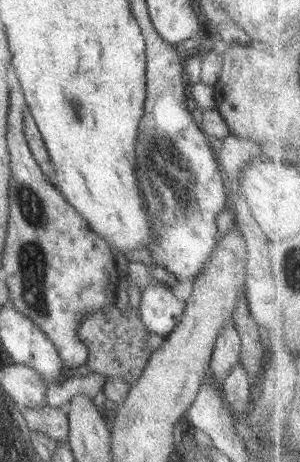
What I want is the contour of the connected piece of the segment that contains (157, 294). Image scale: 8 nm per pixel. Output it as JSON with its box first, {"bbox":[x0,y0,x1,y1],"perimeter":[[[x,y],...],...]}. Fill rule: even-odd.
{"bbox":[136,280,185,338],"perimeter":[[[154,280],[141,290],[141,301],[136,311],[149,332],[165,338],[184,314],[185,303],[172,293],[169,286]]]}

